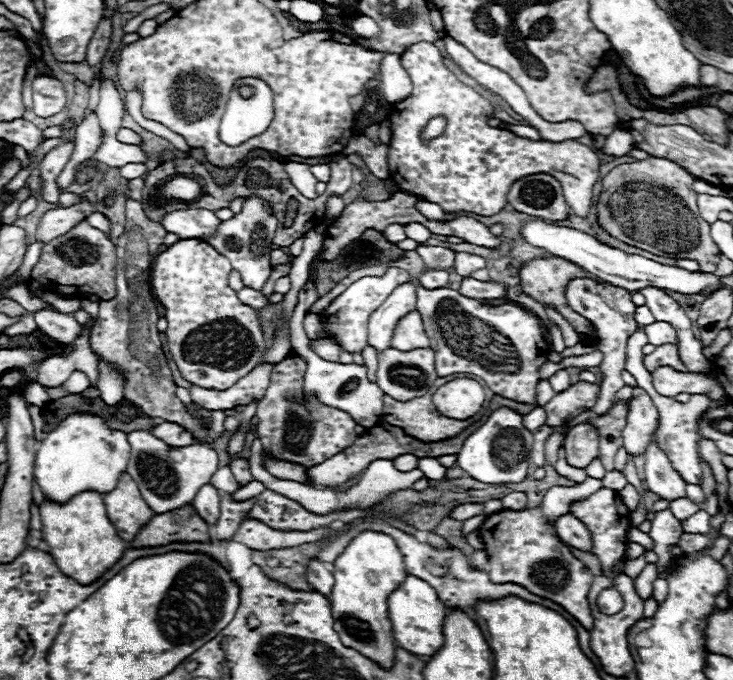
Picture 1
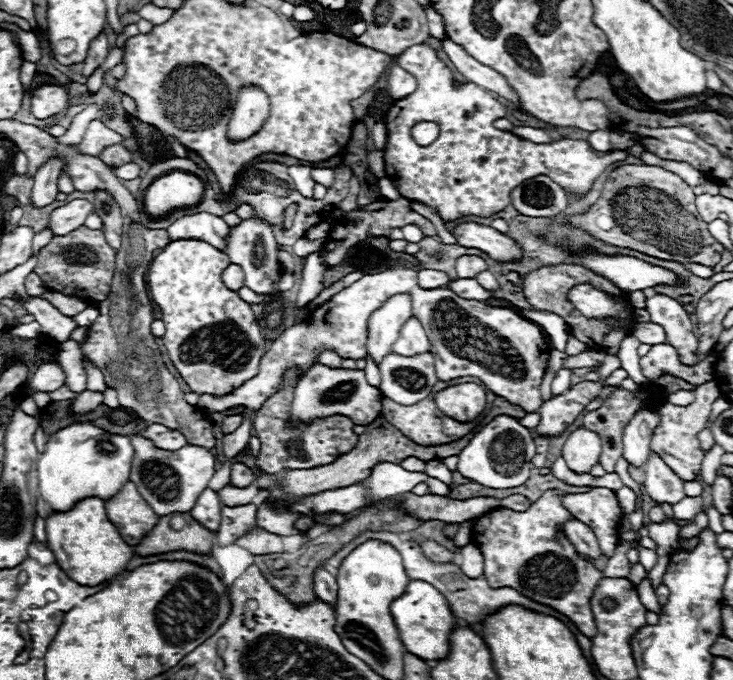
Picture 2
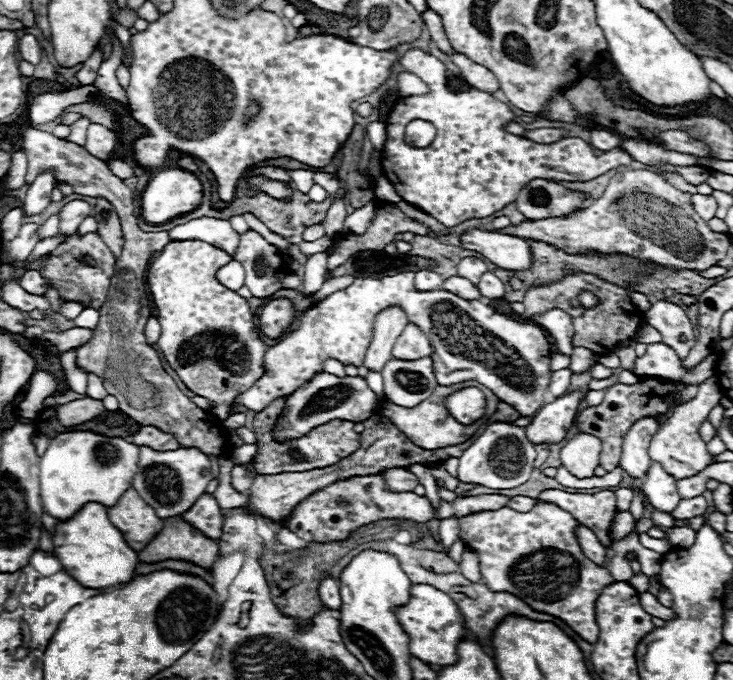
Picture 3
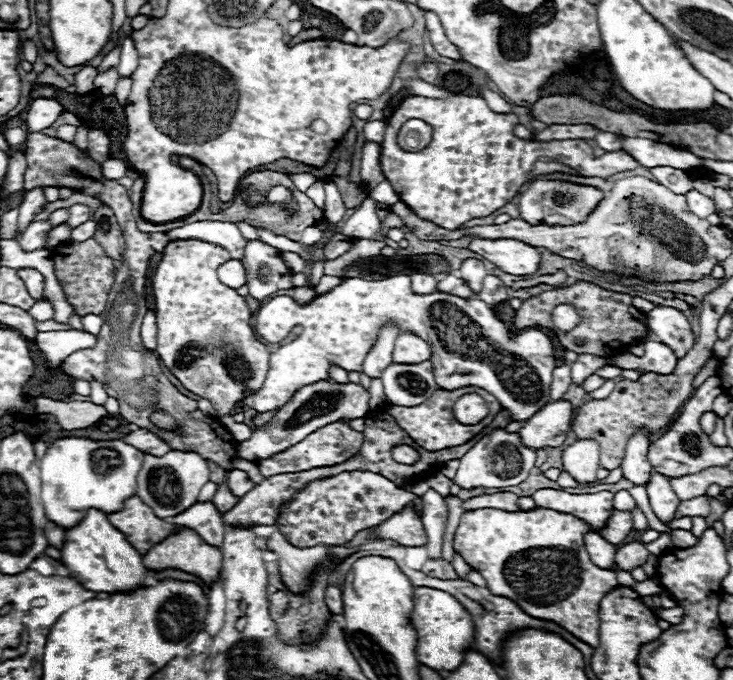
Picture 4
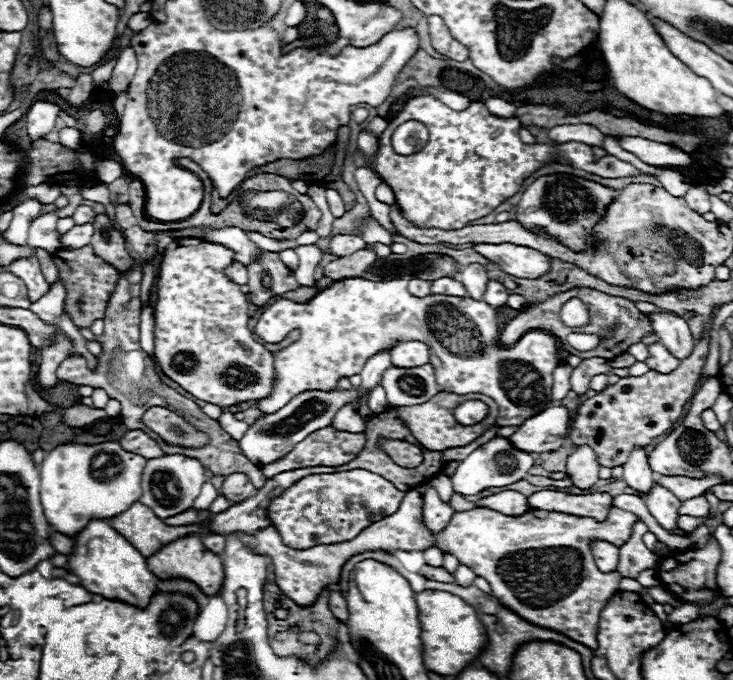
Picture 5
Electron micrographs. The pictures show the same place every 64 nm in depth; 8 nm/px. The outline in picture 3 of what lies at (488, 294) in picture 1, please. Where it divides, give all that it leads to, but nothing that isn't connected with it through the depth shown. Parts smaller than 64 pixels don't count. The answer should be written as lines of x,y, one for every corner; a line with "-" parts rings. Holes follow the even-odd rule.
450,276
450,278
446,278
440,288
448,290
448,292
452,292
452,294
464,298
464,300
478,300
478,298
480,298
478,288
476,288
470,280
464,280
464,278
460,278
460,276

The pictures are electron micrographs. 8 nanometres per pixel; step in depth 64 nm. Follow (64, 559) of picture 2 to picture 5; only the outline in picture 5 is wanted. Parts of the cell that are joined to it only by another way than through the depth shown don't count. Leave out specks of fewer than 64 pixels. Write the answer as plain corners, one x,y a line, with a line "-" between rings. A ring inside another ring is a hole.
92,520
78,536
72,538
76,548
68,558
70,572
76,574
84,588
92,594
100,594
106,600
120,600
136,608
146,608
154,594
160,592
156,586
156,576
148,570
146,558
108,522

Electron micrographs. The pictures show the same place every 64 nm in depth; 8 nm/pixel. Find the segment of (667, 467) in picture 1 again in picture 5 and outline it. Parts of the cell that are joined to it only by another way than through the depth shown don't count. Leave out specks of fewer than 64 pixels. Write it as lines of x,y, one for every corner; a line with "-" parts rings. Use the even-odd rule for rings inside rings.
654,486
652,492
646,496
646,506
650,510
650,514
660,522
662,528
666,528
668,532
676,532
678,530
678,510
680,510
680,500
668,492
666,488

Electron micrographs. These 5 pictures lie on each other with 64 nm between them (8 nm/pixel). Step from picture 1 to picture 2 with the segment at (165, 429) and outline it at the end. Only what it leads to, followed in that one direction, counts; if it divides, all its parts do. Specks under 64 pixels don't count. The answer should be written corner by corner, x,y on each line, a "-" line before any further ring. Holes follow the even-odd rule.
150,424
146,426
146,430
142,432
144,438
152,440
152,444
156,448
162,448
162,450
176,450
176,448
182,448
186,446
186,438
176,432
176,430
170,430
170,428
164,428
162,424

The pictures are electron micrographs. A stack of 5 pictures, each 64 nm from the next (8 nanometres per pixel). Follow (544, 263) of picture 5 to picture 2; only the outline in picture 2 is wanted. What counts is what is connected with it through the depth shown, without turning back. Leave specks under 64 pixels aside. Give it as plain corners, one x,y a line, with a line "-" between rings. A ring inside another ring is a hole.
464,222
452,232
460,246
478,248
488,254
496,262
518,262
522,260
522,248
518,242
490,226
482,226
476,222

